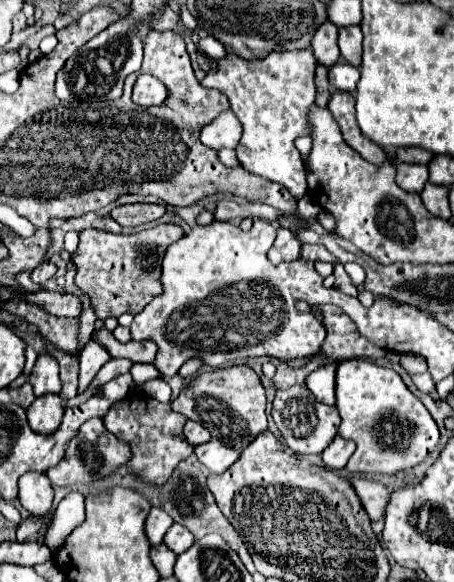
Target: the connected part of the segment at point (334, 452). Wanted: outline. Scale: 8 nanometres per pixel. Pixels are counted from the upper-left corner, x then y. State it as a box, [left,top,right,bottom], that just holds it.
[323,435,355,471]

